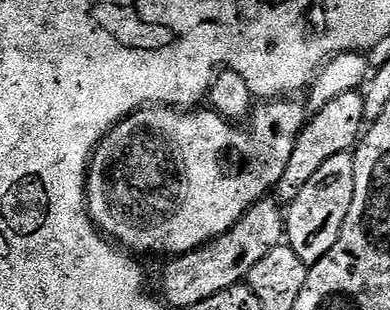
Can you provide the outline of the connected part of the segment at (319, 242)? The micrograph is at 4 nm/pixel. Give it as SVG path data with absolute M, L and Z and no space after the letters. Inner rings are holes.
M351 153L339 154L326 160L316 175L298 192L298 196L286 210L286 242L287 245L302 256L309 264L322 260L334 244L338 244L342 224L346 224L346 216L350 212L350 204L354 204L355 157Z

